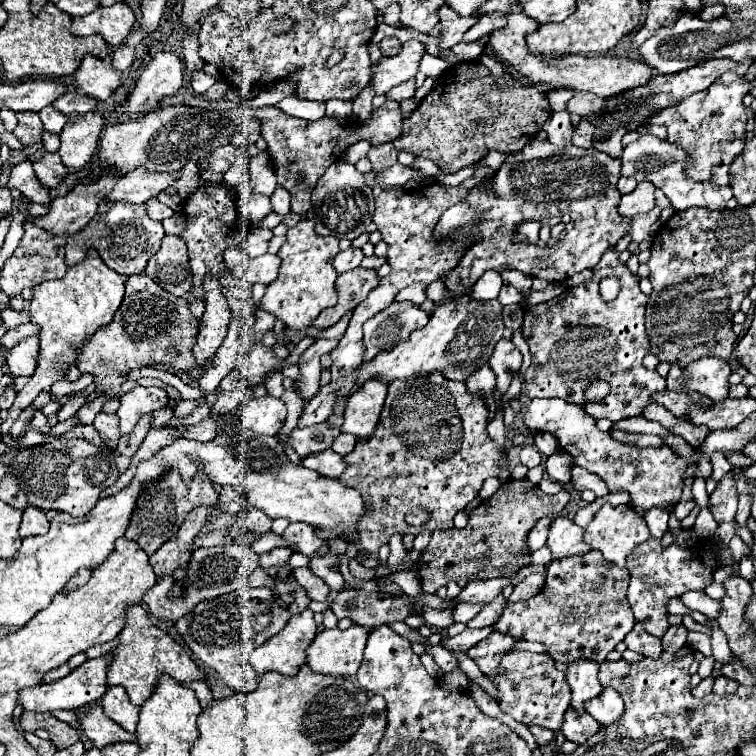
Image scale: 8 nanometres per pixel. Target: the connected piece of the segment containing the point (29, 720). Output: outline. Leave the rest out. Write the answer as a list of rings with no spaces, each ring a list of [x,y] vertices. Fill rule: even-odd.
[[[22,714],[20,726],[24,732],[36,732],[46,730],[50,734],[50,740],[58,750],[64,750],[80,740],[80,730],[72,728],[70,724],[58,720],[52,714]]]

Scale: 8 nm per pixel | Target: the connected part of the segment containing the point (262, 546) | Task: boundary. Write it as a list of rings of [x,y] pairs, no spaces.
[[[266,532],[264,536],[260,536],[260,540],[252,540],[252,550],[256,550],[258,554],[264,554],[276,546],[290,546],[290,544],[284,542],[282,536],[276,536],[272,532]]]

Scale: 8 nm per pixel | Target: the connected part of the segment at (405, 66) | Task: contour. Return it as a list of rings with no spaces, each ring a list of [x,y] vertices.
[[[410,40],[410,42],[402,44],[400,54],[382,56],[376,64],[372,64],[370,88],[374,90],[374,94],[376,96],[386,94],[390,88],[414,78],[424,52],[426,52],[424,44]]]

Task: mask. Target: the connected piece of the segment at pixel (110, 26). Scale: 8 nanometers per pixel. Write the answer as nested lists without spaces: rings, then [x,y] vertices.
[[[118,2],[110,8],[96,8],[86,16],[72,20],[70,32],[74,36],[100,34],[110,46],[120,46],[134,26],[134,12],[128,4]]]

